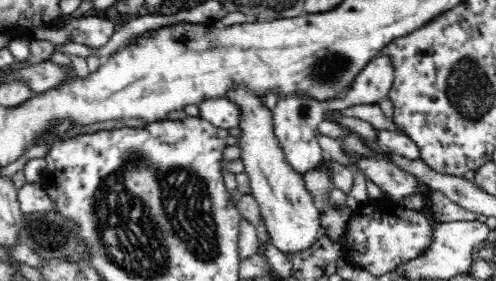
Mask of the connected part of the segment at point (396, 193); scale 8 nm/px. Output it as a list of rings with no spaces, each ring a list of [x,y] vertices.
[[[359,158],[357,167],[363,170],[363,174],[377,184],[383,192],[389,194],[393,200],[405,199],[417,194],[427,200],[432,192],[411,173],[402,171],[391,162],[377,160],[377,158]]]

